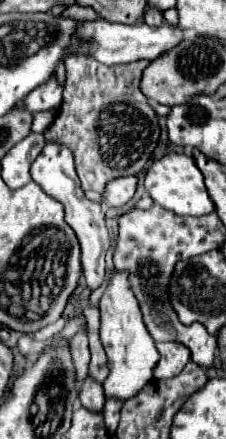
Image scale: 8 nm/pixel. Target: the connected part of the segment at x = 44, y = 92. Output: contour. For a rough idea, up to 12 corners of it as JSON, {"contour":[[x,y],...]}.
{"contour":[[56,76],[34,94],[22,108],[30,114],[56,110],[62,102],[62,86]]}

